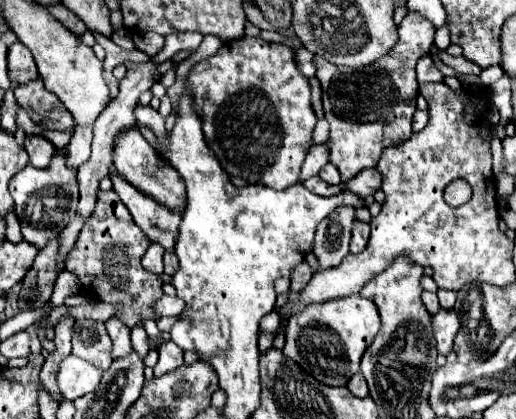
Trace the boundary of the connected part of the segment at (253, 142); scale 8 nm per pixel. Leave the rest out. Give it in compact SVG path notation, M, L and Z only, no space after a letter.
M243 36L225 42L215 56L191 68L189 84L193 88L195 110L203 120L207 146L213 150L227 174L241 176L251 184L265 184L273 190L287 190L299 182L301 164L313 146L317 116L311 108L309 78L297 68L293 48L279 42L267 42L261 36Z

